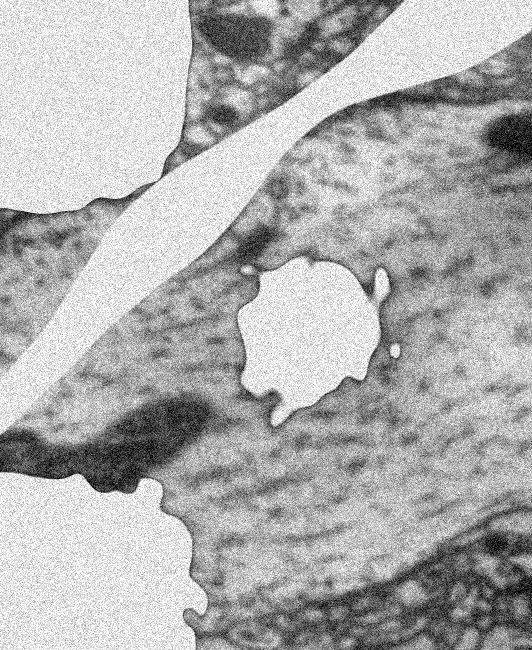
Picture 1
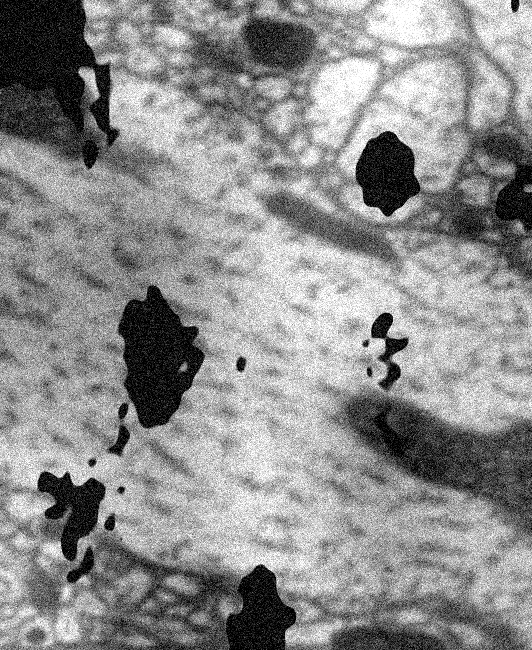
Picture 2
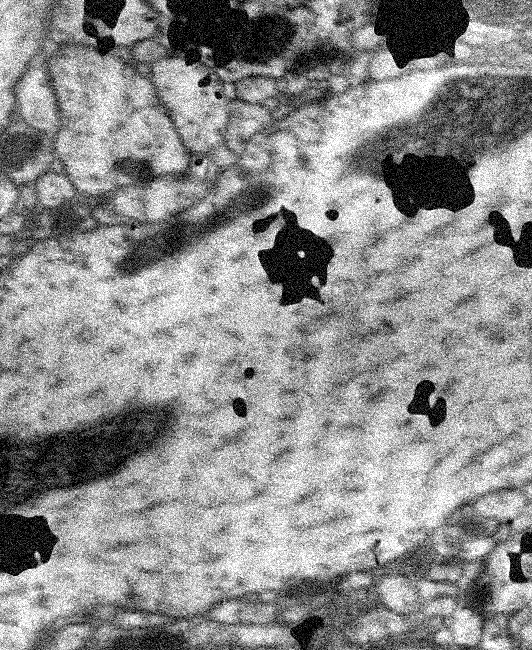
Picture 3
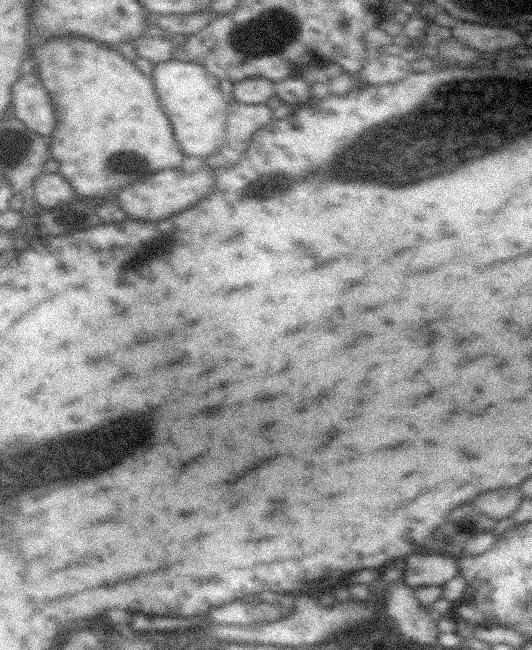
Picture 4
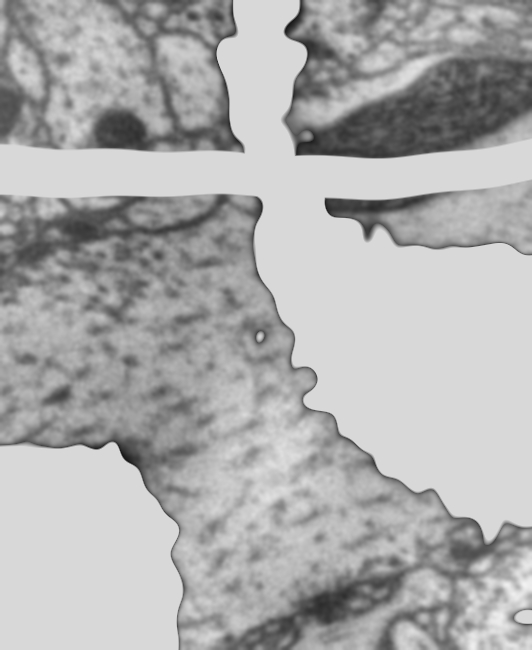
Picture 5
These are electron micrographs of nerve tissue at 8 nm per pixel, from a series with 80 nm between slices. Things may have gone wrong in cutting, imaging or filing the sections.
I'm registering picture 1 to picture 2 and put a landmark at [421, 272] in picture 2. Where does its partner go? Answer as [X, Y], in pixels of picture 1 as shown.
[87, 245]

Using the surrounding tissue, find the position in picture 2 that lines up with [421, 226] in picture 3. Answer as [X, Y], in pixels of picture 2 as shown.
[110, 226]

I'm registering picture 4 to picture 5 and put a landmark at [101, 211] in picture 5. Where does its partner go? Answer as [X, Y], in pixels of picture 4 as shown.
[100, 195]

